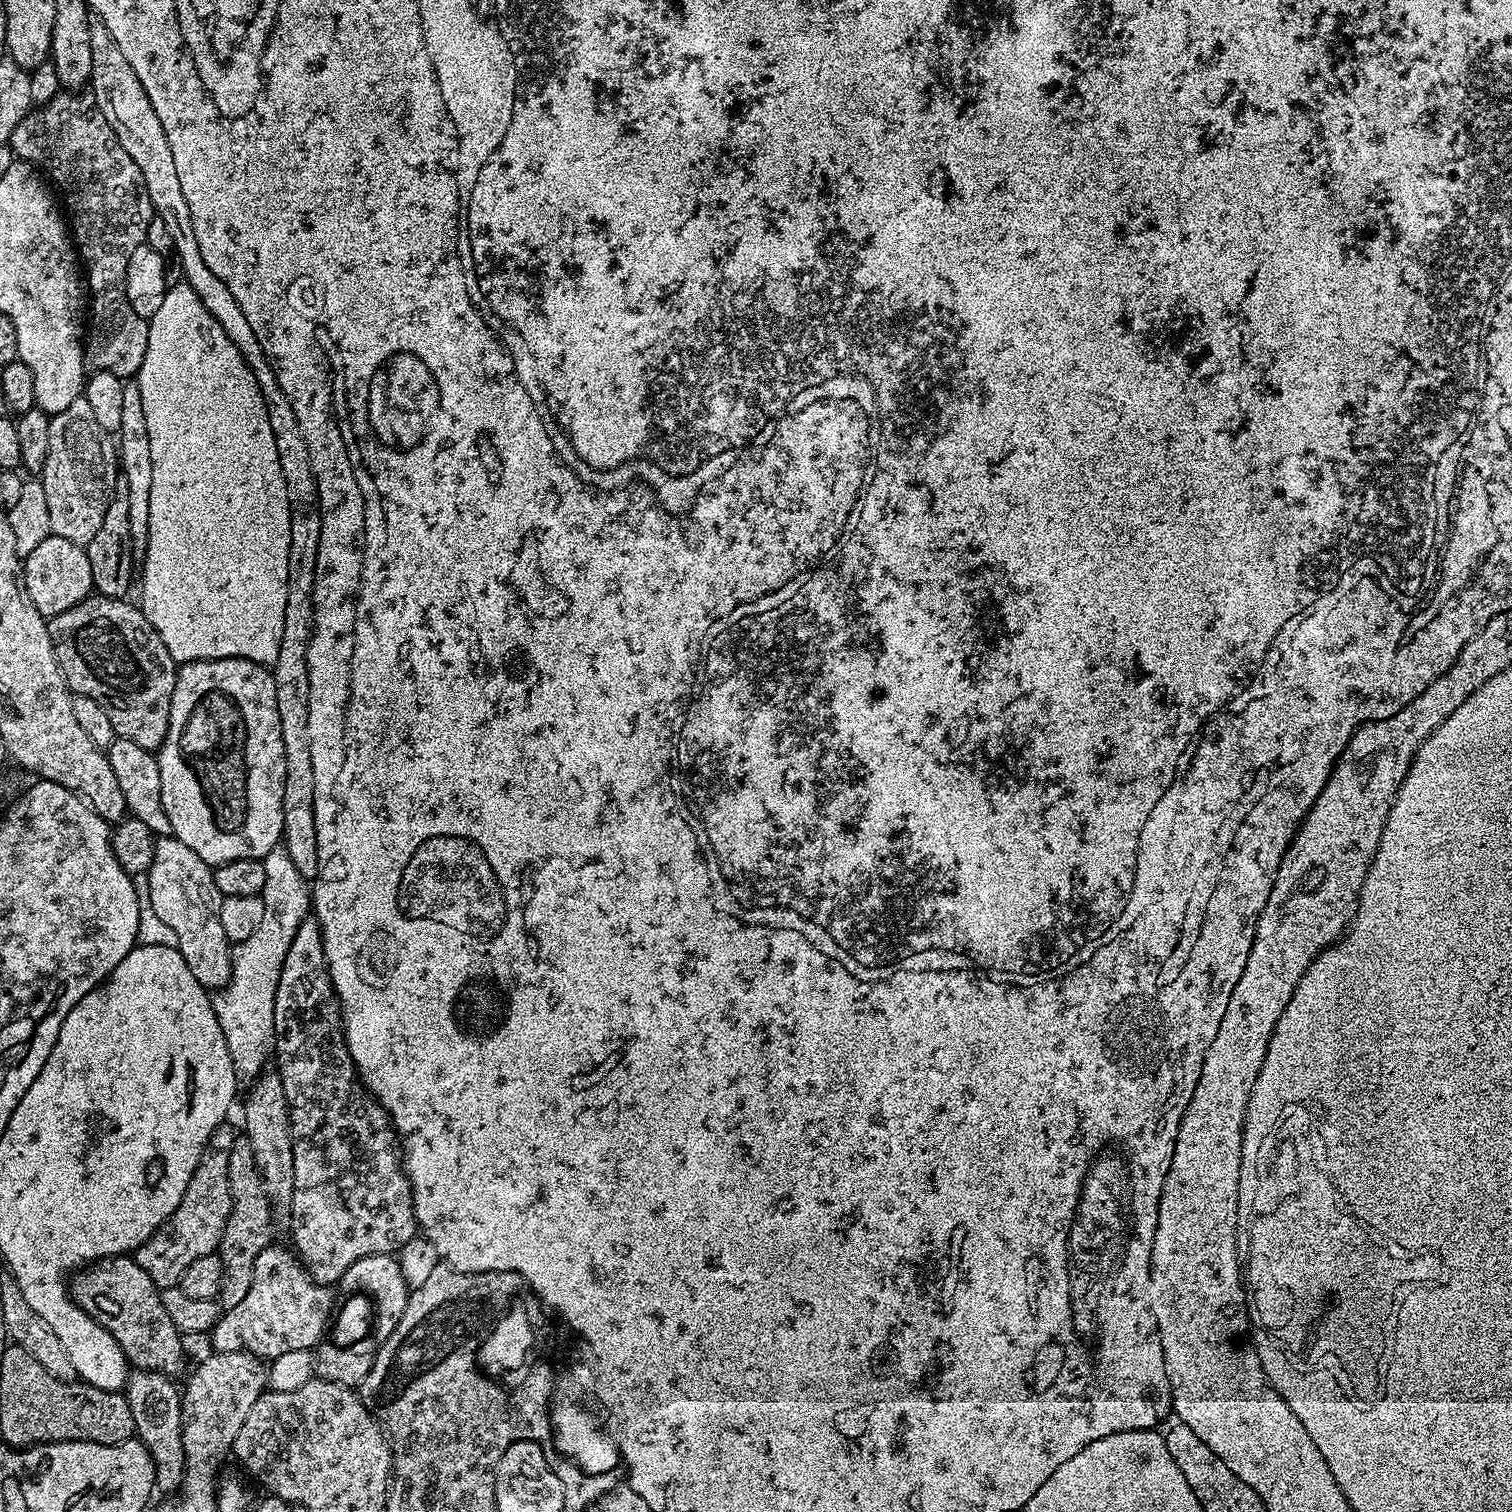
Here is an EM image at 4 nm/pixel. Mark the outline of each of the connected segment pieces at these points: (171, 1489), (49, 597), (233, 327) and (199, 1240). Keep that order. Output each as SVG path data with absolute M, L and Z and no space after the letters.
M136 1370L129 1375L128 1382L122 1389L122 1395L128 1399L130 1414L134 1414L135 1439L146 1446L152 1456L152 1463L156 1465L155 1491L168 1492L164 1494L179 1493L186 1467L182 1442L182 1392L172 1384L175 1383L171 1376L164 1376L160 1372Z
M51 535L46 538L46 542L34 546L34 550L23 557L23 562L24 581L30 602L34 602L34 606L38 606L38 610L46 618L62 614L62 610L70 610L70 606L78 606L78 602L93 595L90 558L79 544Z
M89 15L90 20L90 62L92 63L91 99L95 111L100 112L110 122L122 150L130 154L130 158L142 170L144 185L150 194L152 211L166 222L166 230L170 230L170 238L175 259L180 259L180 268L184 271L183 279L194 290L202 306L216 319L222 330L232 340L256 375L258 386L262 390L264 400L268 404L270 422L274 430L274 440L278 446L278 460L282 462L282 478L286 478L286 494L290 502L290 558L288 559L288 593L286 594L286 618L282 630L282 646L278 650L278 658L274 665L276 678L276 697L278 698L278 718L282 722L282 742L286 758L286 778L282 806L284 807L284 834L282 846L286 854L290 854L290 862L302 874L305 880L315 881L318 874L318 834L314 826L314 762L310 762L310 730L308 729L308 642L312 639L314 621L312 619L312 590L314 588L314 570L318 556L318 542L322 536L322 516L320 514L320 499L318 498L318 482L310 462L310 450L306 450L306 438L302 438L302 426L298 426L298 418L294 418L294 406L282 394L276 381L274 370L264 357L258 338L254 338L254 330L250 330L250 322L246 322L246 314L234 302L234 294L202 262L202 250L198 250L198 238L194 238L194 226L190 218L190 210L186 206L186 198L182 194L182 186L178 186L178 170L174 170L174 154L170 154L170 142L166 138L166 130L162 130L162 122L158 122L158 114L154 114L154 106L150 106L150 98L146 98L146 90L142 90L142 82L138 82L138 74L130 70L130 62L118 50L118 42L110 38L110 30L102 22L102 18Z
M228 1126L218 1127L214 1134L210 1134L208 1145L194 1170L194 1178L190 1178L190 1186L186 1186L182 1202L178 1202L178 1210L174 1210L163 1226L136 1249L134 1258L138 1266L150 1274L157 1288L177 1287L182 1274L186 1274L186 1266L190 1266L194 1258L206 1258L219 1249L226 1222L234 1207L230 1194L230 1150L236 1137L237 1133L231 1132Z

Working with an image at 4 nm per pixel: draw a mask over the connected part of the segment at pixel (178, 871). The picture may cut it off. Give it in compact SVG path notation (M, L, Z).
M170 835L155 841L147 876L154 912L177 934L177 948L194 970L194 978L209 990L223 989L232 973L232 953L226 930L222 930L220 907L224 897L214 886L212 868L190 846Z

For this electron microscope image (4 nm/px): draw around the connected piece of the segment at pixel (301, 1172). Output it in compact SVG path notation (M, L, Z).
M305 918L298 926L298 934L294 934L294 942L286 954L286 962L282 969L282 978L278 982L278 994L274 1002L274 1020L276 1022L276 1051L275 1063L278 1065L282 1090L288 1099L288 1120L292 1124L292 1145L294 1146L294 1198L292 1199L292 1231L291 1247L298 1253L298 1259L305 1270L314 1278L314 1282L325 1286L339 1285L342 1274L358 1262L358 1258L366 1258L370 1254L396 1254L405 1248L418 1235L418 1225L414 1206L412 1205L412 1187L408 1176L404 1172L401 1153L398 1151L398 1133L388 1119L388 1111L375 1100L360 1083L360 1076L356 1073L354 1062L350 1058L348 1048L342 1039L342 1017L340 1001L332 988L332 979L328 976L328 967L322 946L320 924L314 918Z

